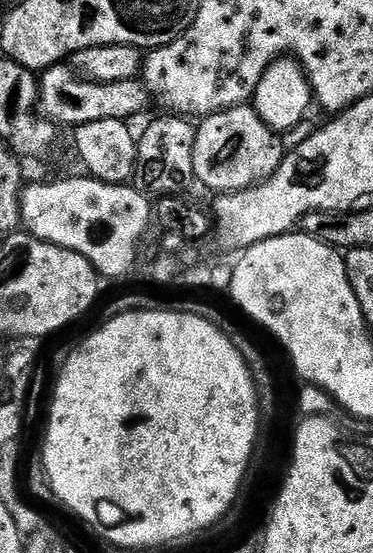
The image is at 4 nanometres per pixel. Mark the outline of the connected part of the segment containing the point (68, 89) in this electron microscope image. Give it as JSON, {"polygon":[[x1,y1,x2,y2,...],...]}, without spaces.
{"polygon":[[69,64,52,65,43,70,39,82,41,112,55,124,77,127,98,120,129,120,140,114,150,102,147,86,141,80,120,80,118,83,100,83,81,79]]}

